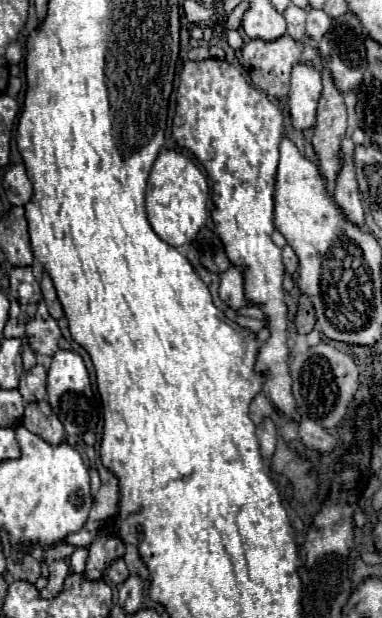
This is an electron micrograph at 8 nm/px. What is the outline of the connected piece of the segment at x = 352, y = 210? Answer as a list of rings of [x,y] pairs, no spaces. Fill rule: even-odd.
[[[344,157],[344,165],[336,179],[334,201],[340,207],[340,211],[344,211],[344,217],[350,223],[364,227],[362,199],[360,199],[360,191],[358,191],[358,183],[356,183],[356,171],[354,171],[352,157]]]

